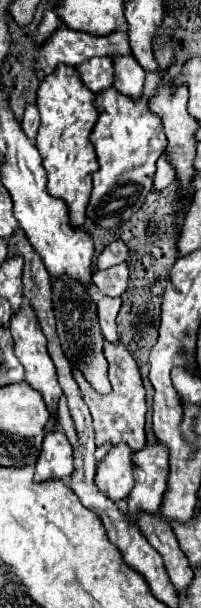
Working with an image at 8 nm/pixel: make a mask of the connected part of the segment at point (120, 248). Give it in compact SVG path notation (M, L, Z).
M114 240L110 242L104 252L98 256L98 262L96 266L102 270L102 268L110 268L114 264L120 264L128 258L128 244L124 244L122 240Z

